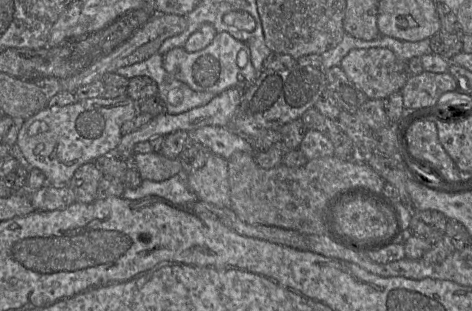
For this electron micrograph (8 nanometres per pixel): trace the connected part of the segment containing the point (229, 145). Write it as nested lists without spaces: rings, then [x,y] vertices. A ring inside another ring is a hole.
[[[204,126],[195,131],[186,131],[190,133],[190,139],[197,141],[207,147],[211,153],[229,159],[235,152],[255,153],[253,147],[242,137],[237,135],[232,129],[220,126]]]

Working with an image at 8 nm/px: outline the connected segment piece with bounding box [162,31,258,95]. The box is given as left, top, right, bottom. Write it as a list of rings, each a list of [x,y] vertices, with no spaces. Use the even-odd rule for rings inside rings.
[[[226,31],[216,33],[212,42],[202,50],[188,52],[184,47],[176,47],[162,56],[164,69],[195,91],[212,92],[217,95],[233,87],[245,90],[254,83],[258,75],[250,60],[248,45]],[[240,51],[246,54],[247,63],[244,67],[237,64]]]

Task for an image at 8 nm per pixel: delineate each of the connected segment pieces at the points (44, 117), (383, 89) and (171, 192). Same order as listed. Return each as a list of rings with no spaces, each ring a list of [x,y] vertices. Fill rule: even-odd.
[[[129,96],[88,98],[66,106],[48,106],[22,123],[15,148],[30,168],[41,170],[47,184],[69,186],[76,170],[86,163],[116,151],[122,138],[122,125],[141,111]]]
[[[389,48],[352,49],[341,60],[340,67],[369,99],[382,100],[396,91],[401,91],[410,76],[406,70],[406,62],[400,61]]]
[[[175,175],[161,182],[143,180],[139,187],[126,188],[122,195],[128,200],[149,196],[162,197],[178,205],[193,205],[198,200],[195,193],[189,189],[184,175]]]

